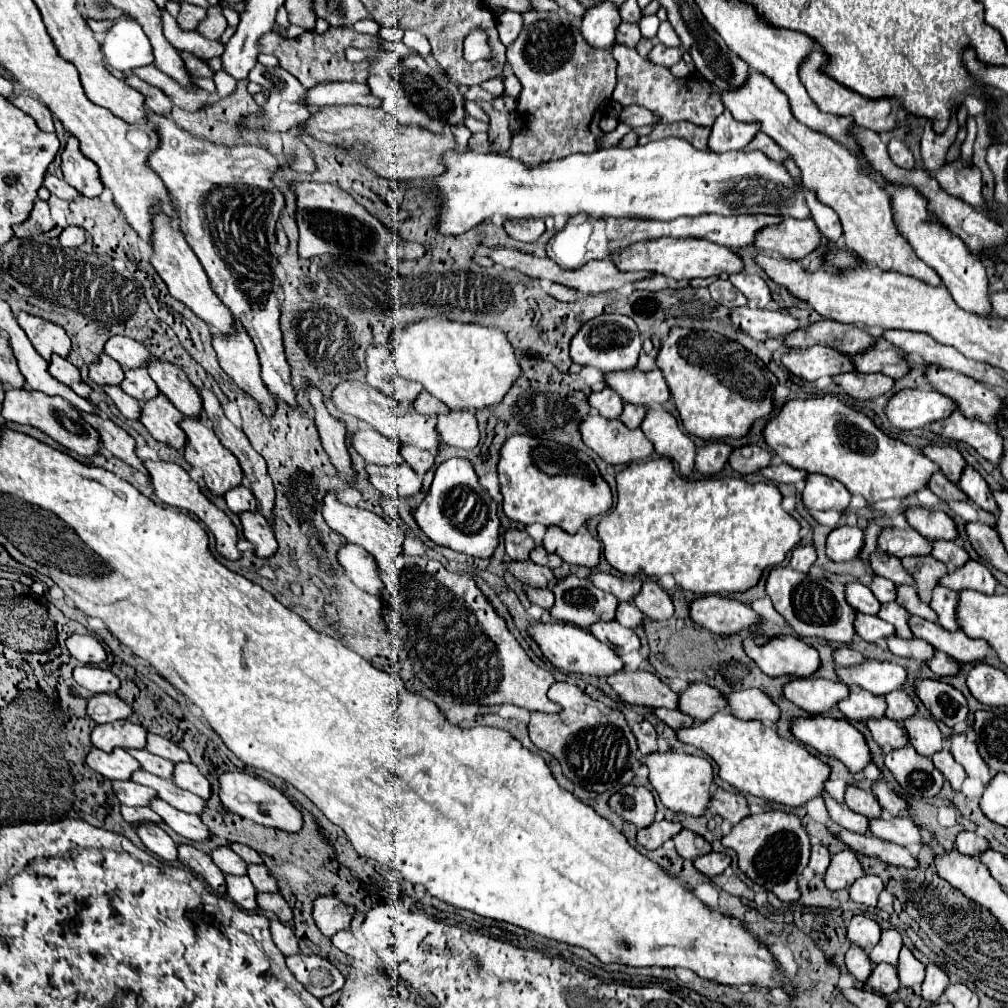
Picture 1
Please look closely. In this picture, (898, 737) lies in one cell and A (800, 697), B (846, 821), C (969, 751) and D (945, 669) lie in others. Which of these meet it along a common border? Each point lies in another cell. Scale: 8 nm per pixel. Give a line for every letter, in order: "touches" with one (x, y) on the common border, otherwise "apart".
A: apart
B: apart
C: apart
D: apart

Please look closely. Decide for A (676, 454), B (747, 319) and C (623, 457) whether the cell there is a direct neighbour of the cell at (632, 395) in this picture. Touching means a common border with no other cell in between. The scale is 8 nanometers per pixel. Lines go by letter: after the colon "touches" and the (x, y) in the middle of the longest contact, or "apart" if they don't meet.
A: touches (656, 404)
B: apart
C: apart

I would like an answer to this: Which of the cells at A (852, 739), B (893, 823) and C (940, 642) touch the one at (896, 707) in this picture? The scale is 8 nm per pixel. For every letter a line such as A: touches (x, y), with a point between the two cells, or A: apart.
A: apart
B: apart
C: apart

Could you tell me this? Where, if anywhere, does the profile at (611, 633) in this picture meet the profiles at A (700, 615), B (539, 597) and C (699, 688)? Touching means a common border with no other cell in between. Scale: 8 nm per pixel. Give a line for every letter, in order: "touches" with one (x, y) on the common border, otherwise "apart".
A: apart
B: apart
C: apart

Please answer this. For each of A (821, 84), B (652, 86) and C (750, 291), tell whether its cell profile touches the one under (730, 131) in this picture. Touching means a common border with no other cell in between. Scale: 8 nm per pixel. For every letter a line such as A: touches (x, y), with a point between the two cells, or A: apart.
A: apart
B: touches (716, 118)
C: apart

